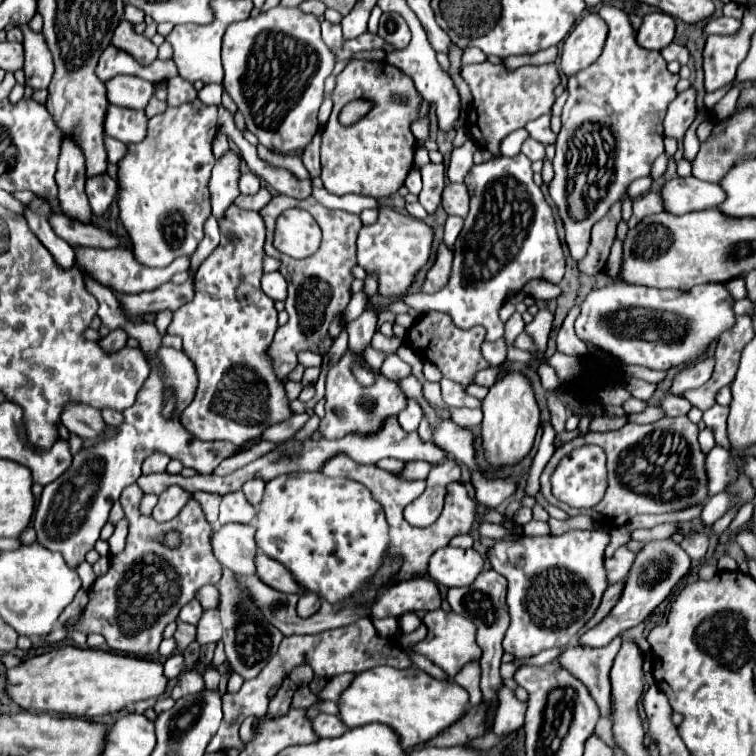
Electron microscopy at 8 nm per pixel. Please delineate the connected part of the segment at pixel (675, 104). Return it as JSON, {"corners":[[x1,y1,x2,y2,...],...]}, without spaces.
{"corners":[[689,88,671,102,667,116,665,116,665,136,673,140,681,140,685,130,691,126,697,114,697,104,695,104,695,90]]}

